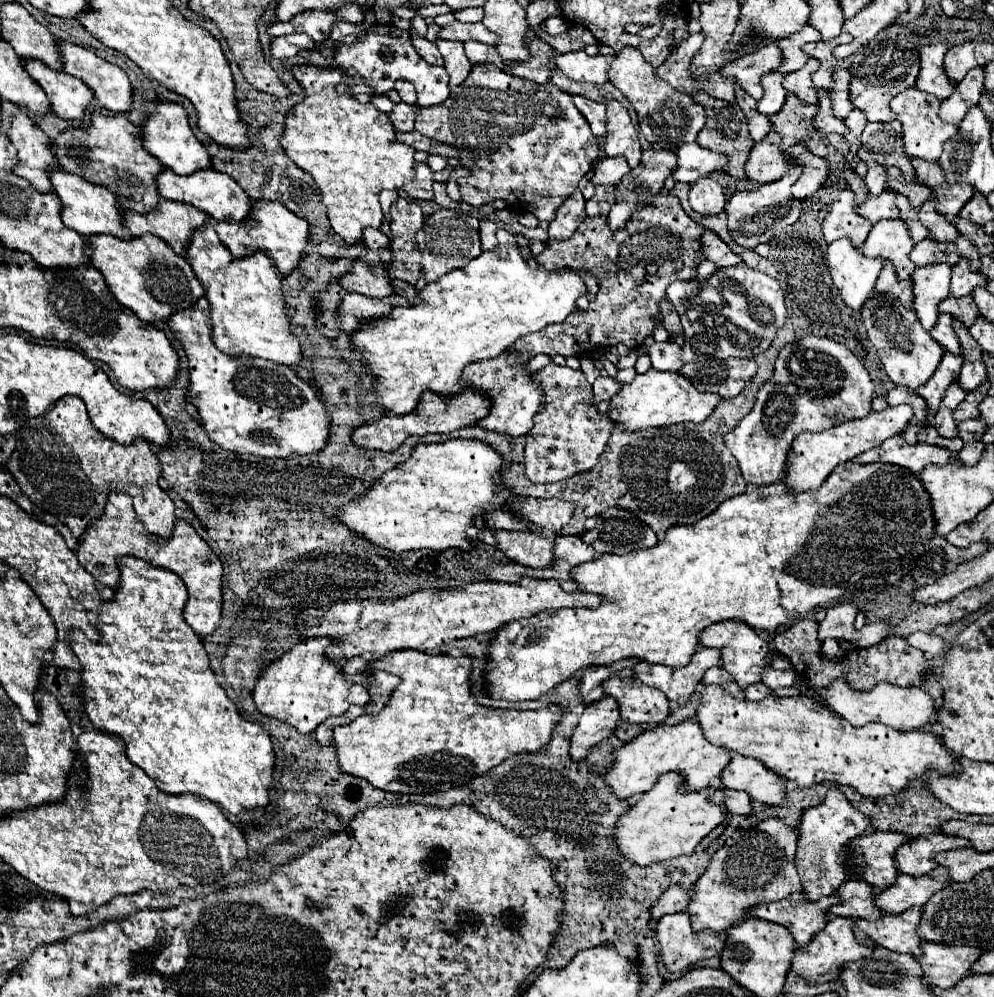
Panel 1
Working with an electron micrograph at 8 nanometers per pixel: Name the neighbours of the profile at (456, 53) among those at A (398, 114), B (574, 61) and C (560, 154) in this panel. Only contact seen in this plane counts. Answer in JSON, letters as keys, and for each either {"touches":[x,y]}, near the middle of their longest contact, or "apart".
{"A":"apart","B":"apart","C":{"touches":[464,80]}}

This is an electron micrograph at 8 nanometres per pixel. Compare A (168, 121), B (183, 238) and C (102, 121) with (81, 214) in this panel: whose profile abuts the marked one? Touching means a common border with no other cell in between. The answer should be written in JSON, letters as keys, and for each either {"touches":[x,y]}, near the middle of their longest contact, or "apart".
{"A":"apart","B":{"touches":[124,224]},"C":{"touches":[95,184]}}

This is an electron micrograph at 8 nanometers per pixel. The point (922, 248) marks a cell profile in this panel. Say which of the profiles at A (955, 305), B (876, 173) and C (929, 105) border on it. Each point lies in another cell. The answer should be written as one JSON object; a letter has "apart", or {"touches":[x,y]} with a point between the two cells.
{"A":"apart","B":"apart","C":"apart"}

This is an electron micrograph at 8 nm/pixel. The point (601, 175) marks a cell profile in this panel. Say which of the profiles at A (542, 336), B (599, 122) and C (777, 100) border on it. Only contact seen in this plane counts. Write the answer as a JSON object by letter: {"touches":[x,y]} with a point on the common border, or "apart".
{"A":{"touches":[605,185]},"B":"apart","C":"apart"}

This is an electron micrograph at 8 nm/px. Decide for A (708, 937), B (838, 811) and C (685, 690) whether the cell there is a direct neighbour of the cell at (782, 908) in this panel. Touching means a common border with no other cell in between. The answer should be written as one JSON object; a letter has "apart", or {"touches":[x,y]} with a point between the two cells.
{"A":"apart","B":{"touches":[817,899]},"C":"apart"}

